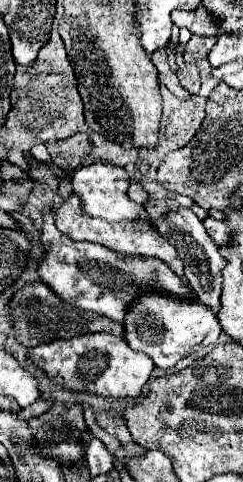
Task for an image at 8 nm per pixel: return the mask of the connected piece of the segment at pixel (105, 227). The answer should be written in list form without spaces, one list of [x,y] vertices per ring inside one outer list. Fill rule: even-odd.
[[[71,194],[63,206],[57,210],[55,214],[55,224],[57,228],[69,236],[71,240],[85,240],[85,242],[95,242],[95,244],[103,244],[111,250],[117,250],[121,254],[139,254],[139,256],[157,256],[161,260],[165,260],[173,272],[177,272],[179,276],[183,276],[183,264],[175,252],[175,248],[147,222],[129,222],[129,224],[109,224],[107,220],[99,220],[99,218],[89,218],[81,212],[79,206],[79,198],[75,194]]]

